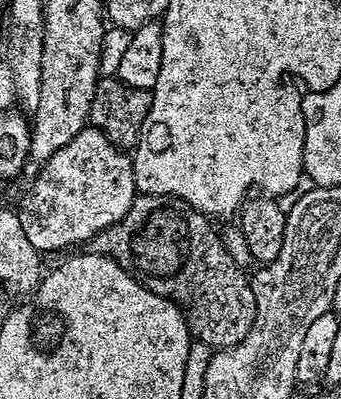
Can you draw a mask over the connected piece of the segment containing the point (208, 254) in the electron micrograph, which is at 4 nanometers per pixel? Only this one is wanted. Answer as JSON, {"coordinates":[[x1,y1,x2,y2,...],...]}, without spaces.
{"coordinates":[[143,192,133,200,129,212,123,219,117,224,105,228,98,234,93,240,93,250,96,254,103,254,106,258,112,258,118,266,128,270,147,290,152,290,157,296,168,298,171,302,185,308,187,327,191,330,192,335,202,345,220,351,227,350,231,346,236,346,238,342,245,340,245,336,249,336,249,332,255,323,255,297,253,296,253,288,251,287,251,278,233,261,233,256,229,256,229,252,225,252,225,244,223,243,220,231,218,229,215,231,211,225,213,225,213,222,208,215,201,213,200,210,193,209,189,203,181,201,180,198,162,192,157,194]]}

